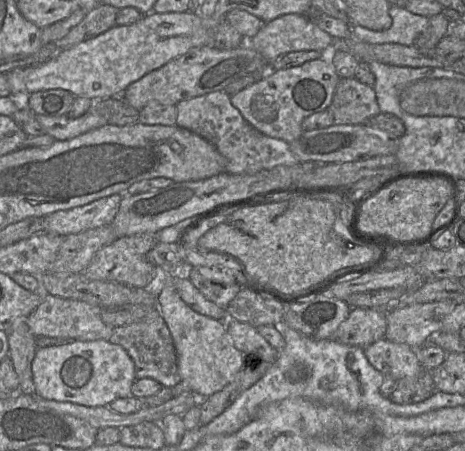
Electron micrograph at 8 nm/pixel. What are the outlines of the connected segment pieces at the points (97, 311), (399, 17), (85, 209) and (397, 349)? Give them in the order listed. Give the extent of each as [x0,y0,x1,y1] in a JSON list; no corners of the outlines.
[[27,294,113,341],[351,5,429,44],[44,194,122,236],[363,337,424,380]]

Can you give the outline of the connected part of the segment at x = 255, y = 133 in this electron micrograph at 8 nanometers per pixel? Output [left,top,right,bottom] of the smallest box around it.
[176,91,299,174]

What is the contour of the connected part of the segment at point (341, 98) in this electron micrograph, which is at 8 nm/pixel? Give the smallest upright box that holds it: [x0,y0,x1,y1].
[328,78,380,125]

